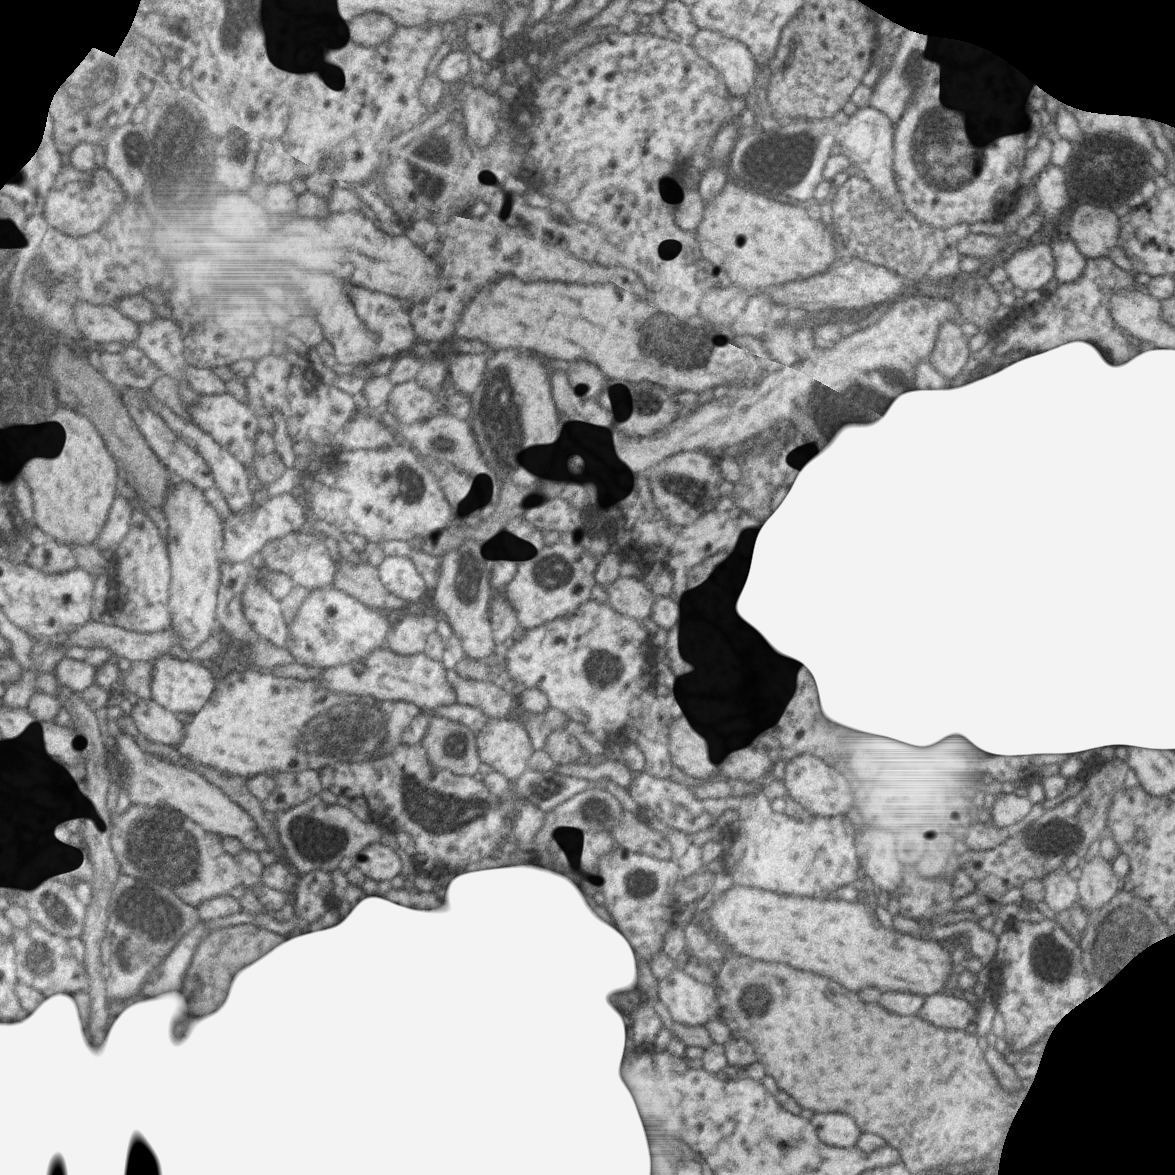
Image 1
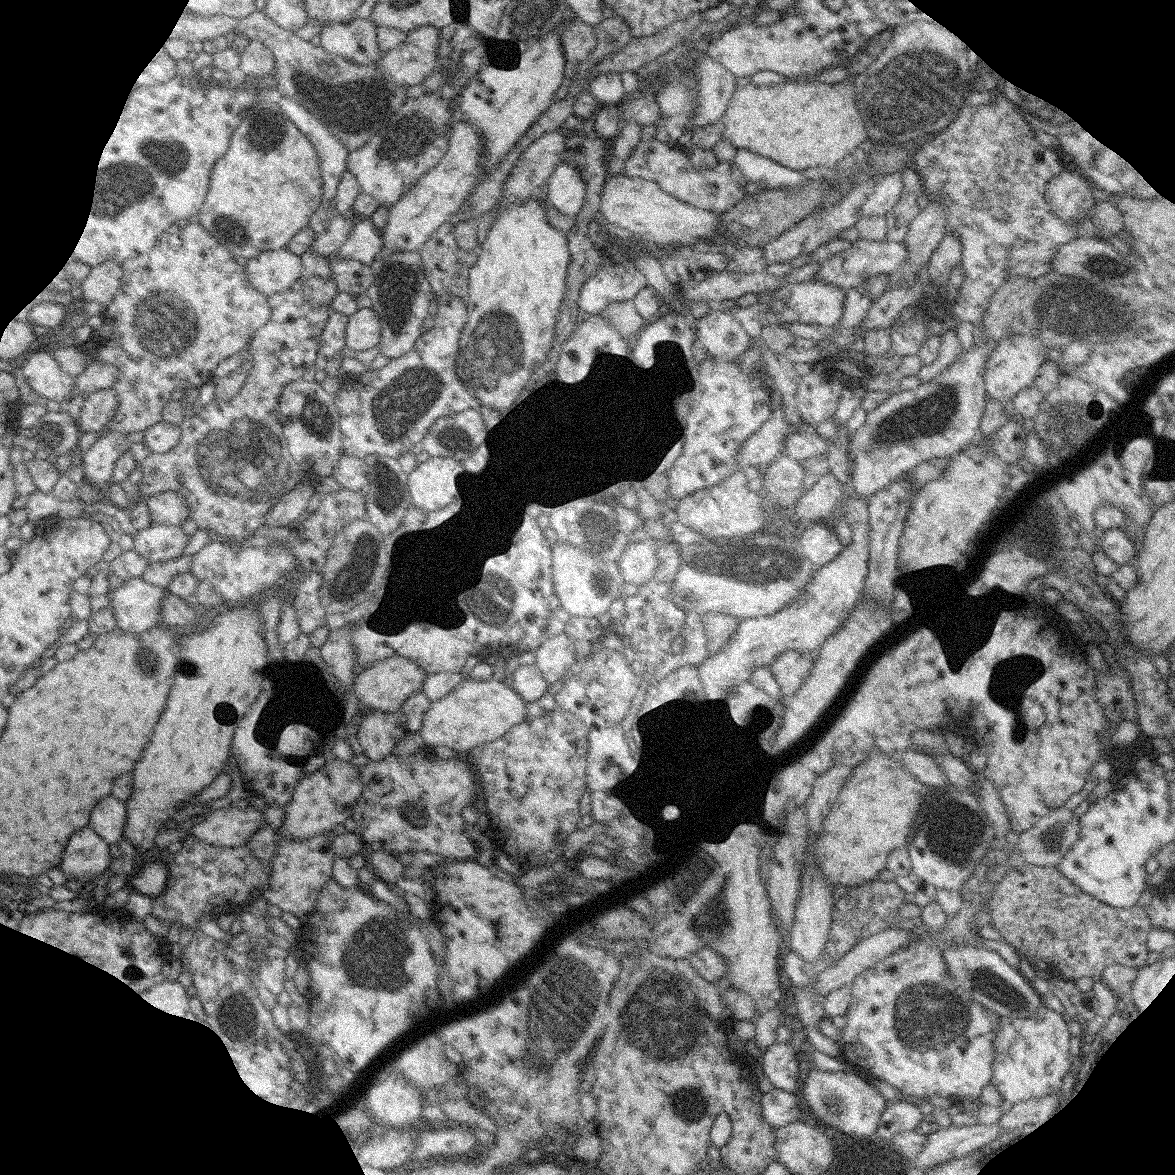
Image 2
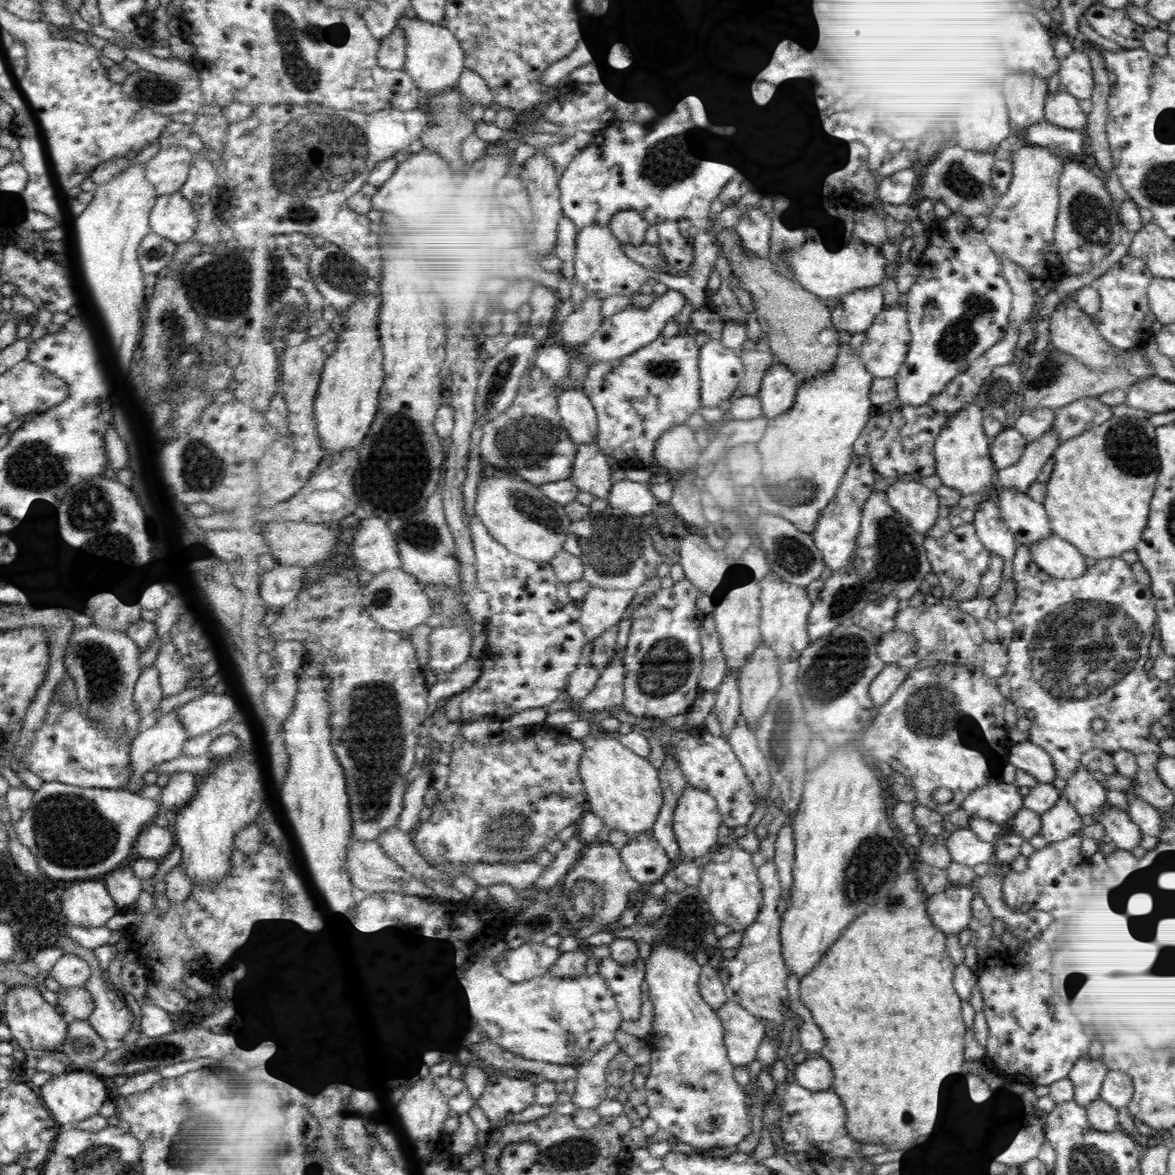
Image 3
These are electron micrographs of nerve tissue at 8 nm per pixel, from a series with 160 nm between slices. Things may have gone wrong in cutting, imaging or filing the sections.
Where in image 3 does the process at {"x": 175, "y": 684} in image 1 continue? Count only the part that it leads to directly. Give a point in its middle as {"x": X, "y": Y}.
{"x": 855, "y": 313}

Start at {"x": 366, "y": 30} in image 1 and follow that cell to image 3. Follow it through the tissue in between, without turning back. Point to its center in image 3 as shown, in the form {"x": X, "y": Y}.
{"x": 167, "y": 169}

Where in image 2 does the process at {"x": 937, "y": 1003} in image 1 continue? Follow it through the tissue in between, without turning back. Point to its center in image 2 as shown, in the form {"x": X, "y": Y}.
{"x": 85, "y": 855}

